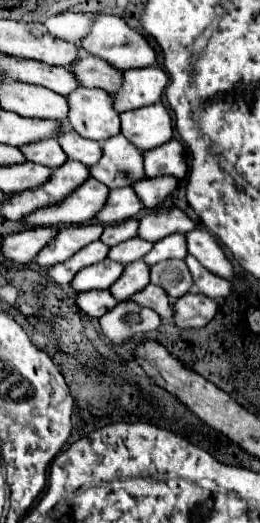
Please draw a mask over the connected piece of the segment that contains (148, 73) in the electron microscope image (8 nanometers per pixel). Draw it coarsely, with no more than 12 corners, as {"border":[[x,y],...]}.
{"border":[[159,66],[123,70],[113,108],[125,112],[161,100],[167,76]]}

